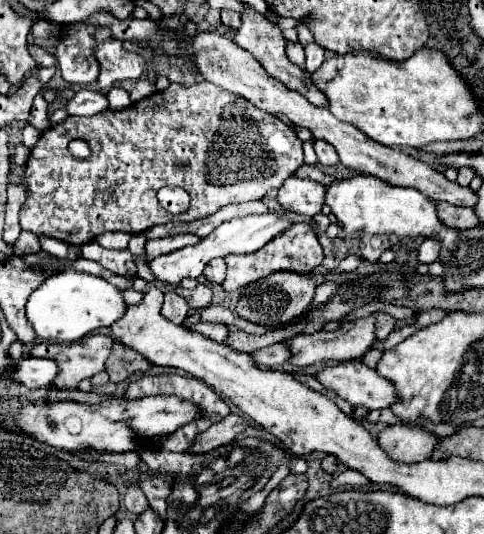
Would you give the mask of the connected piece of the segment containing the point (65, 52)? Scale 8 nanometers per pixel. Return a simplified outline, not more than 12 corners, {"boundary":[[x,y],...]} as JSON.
{"boundary":[[68,25],[56,45],[64,81],[86,85],[100,71],[94,47],[110,31]]}

